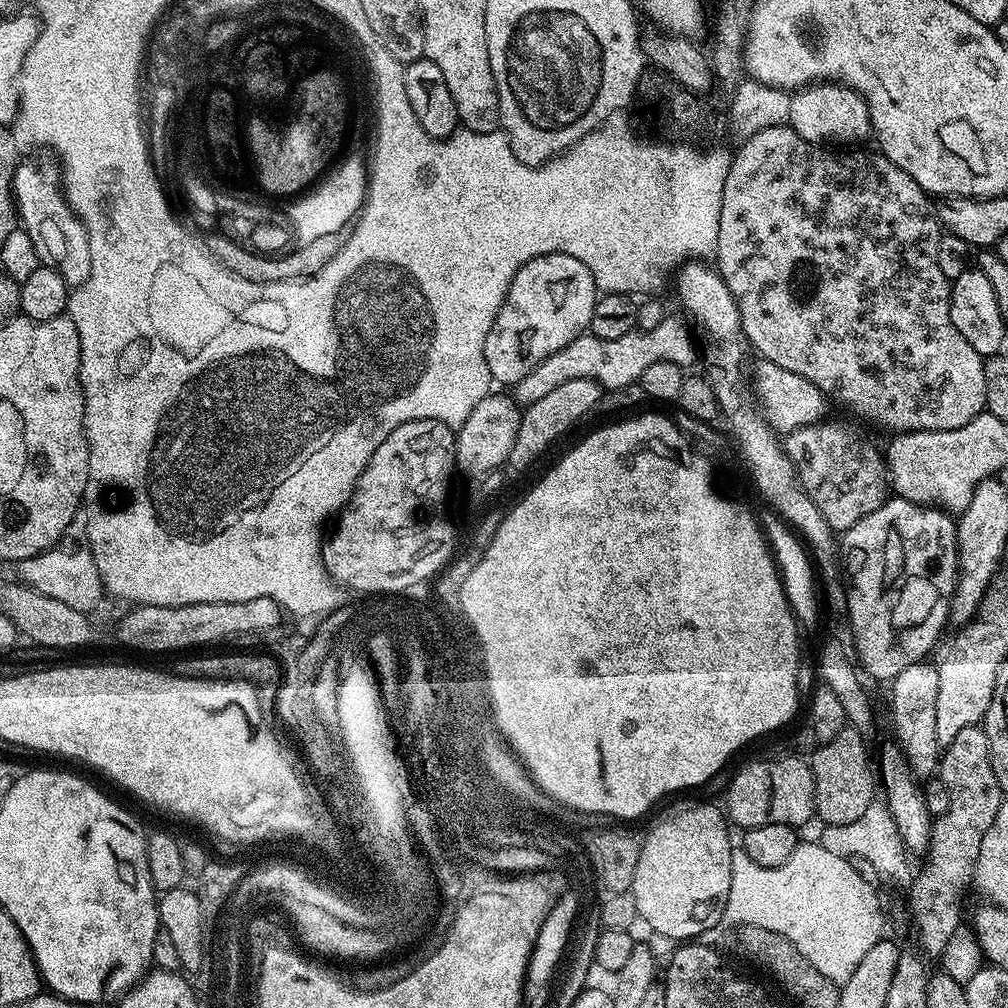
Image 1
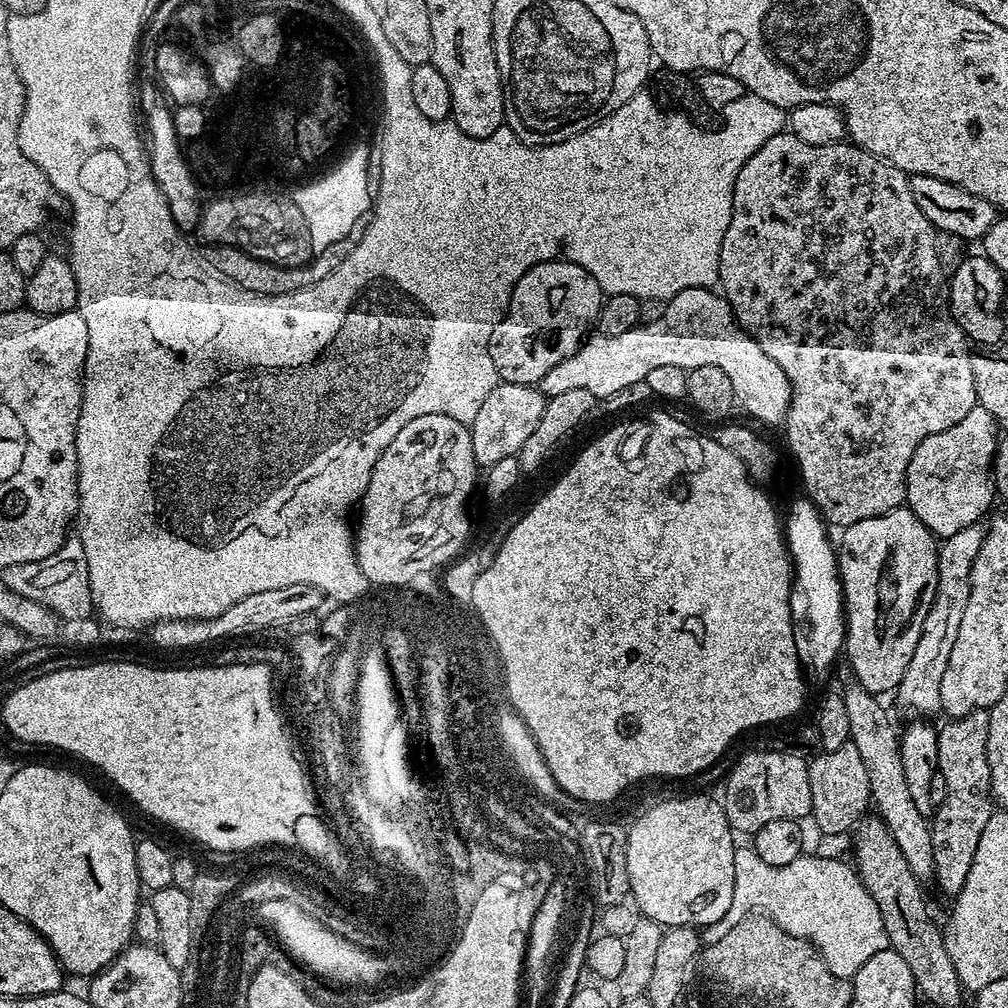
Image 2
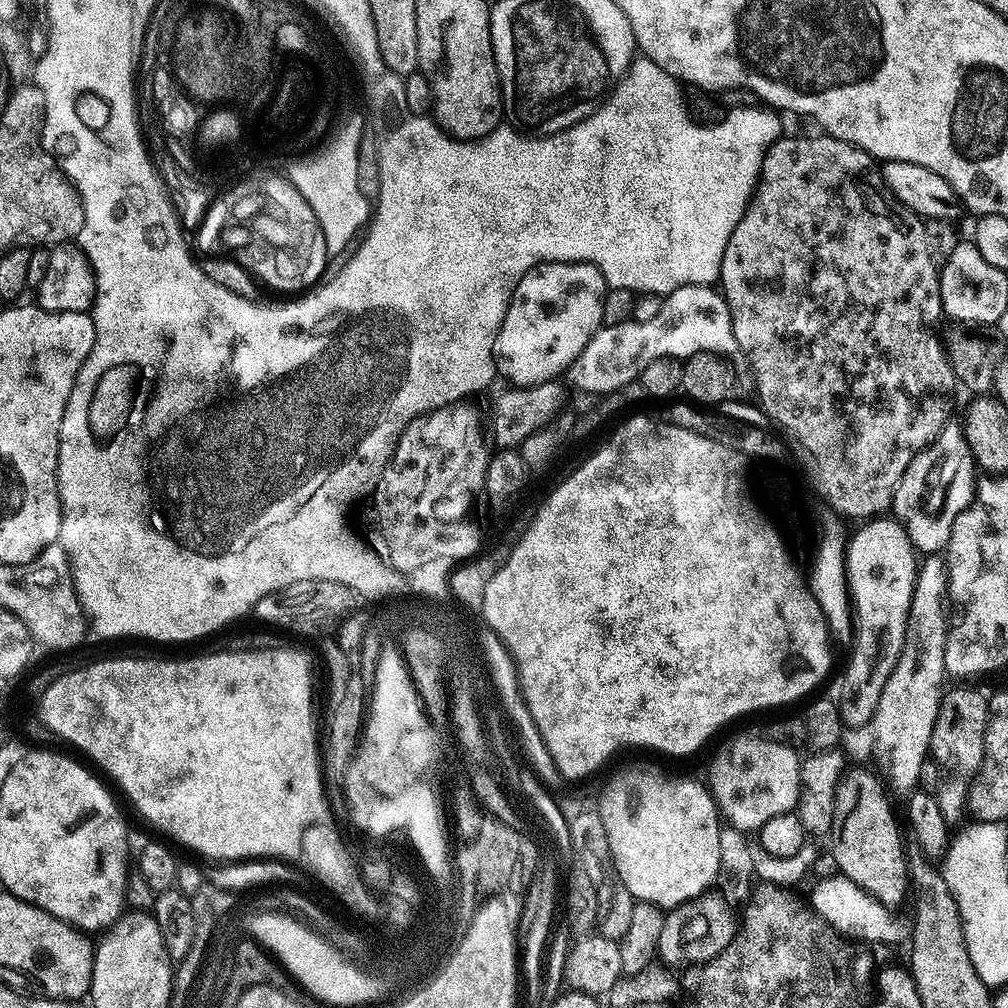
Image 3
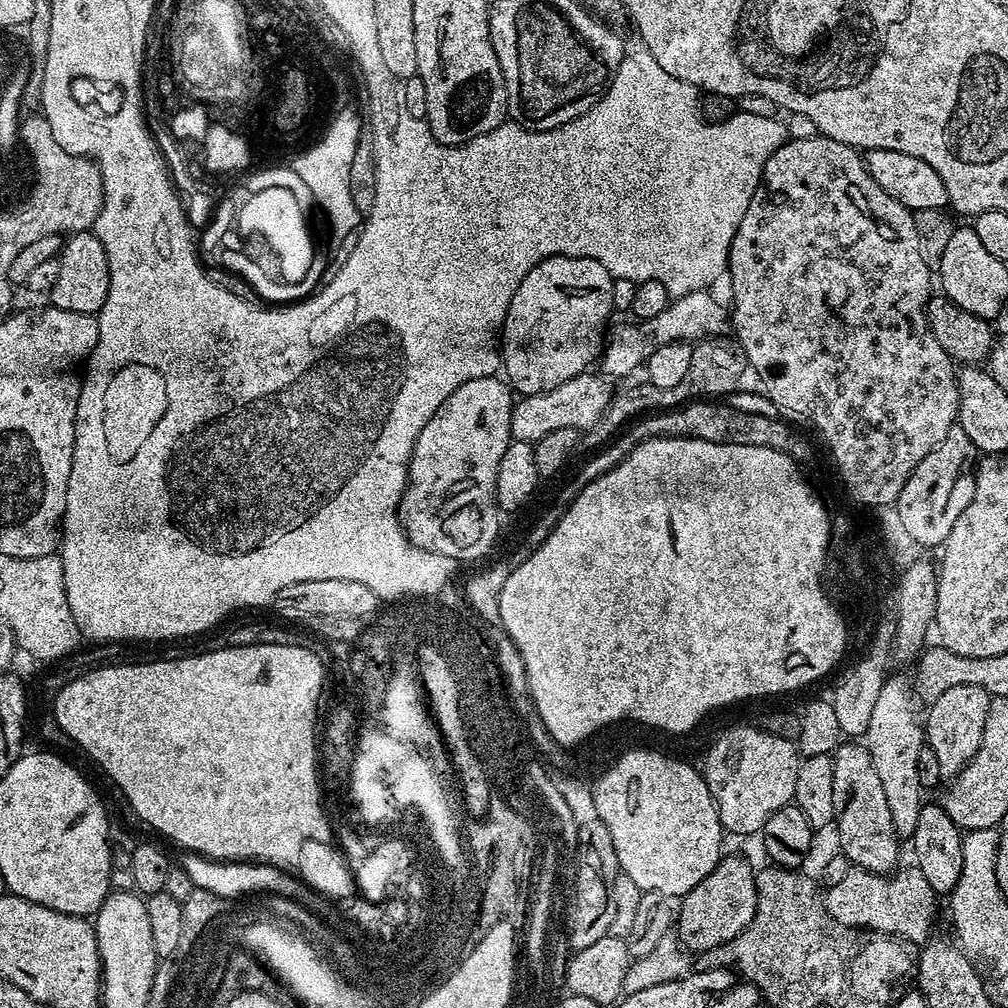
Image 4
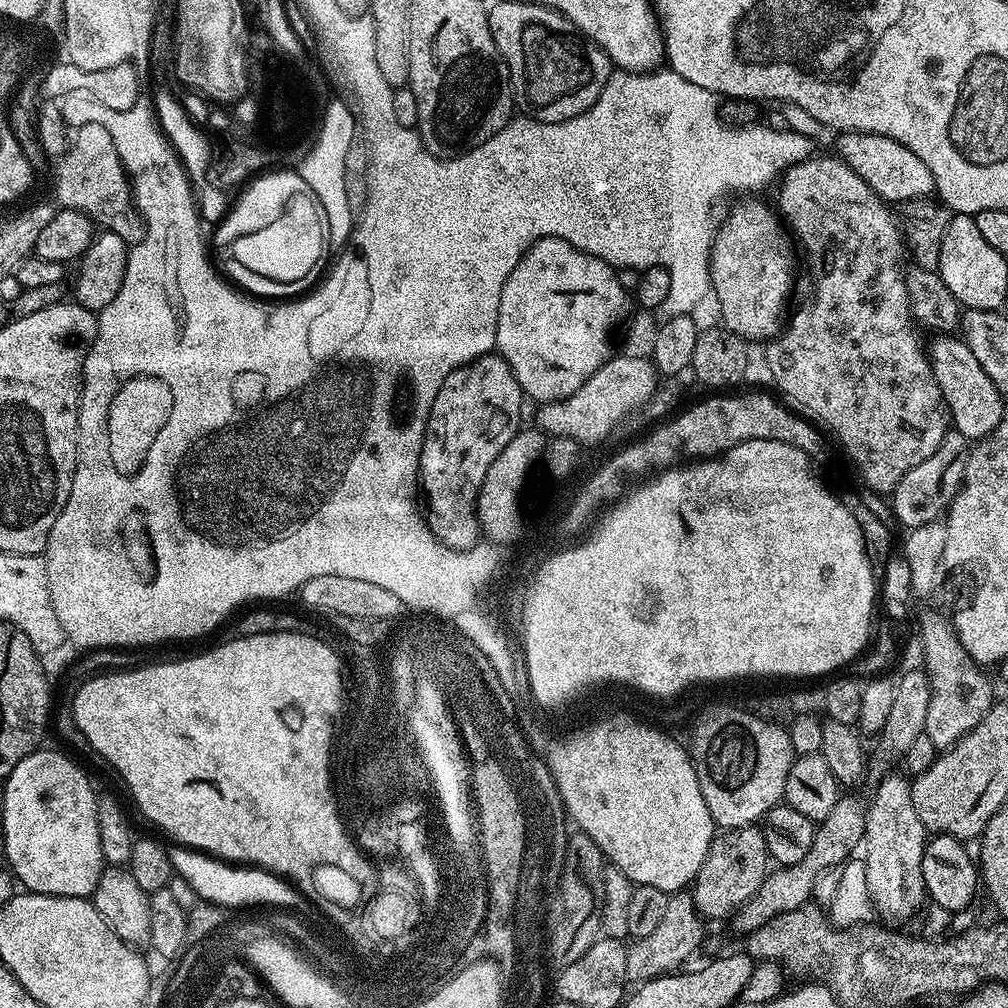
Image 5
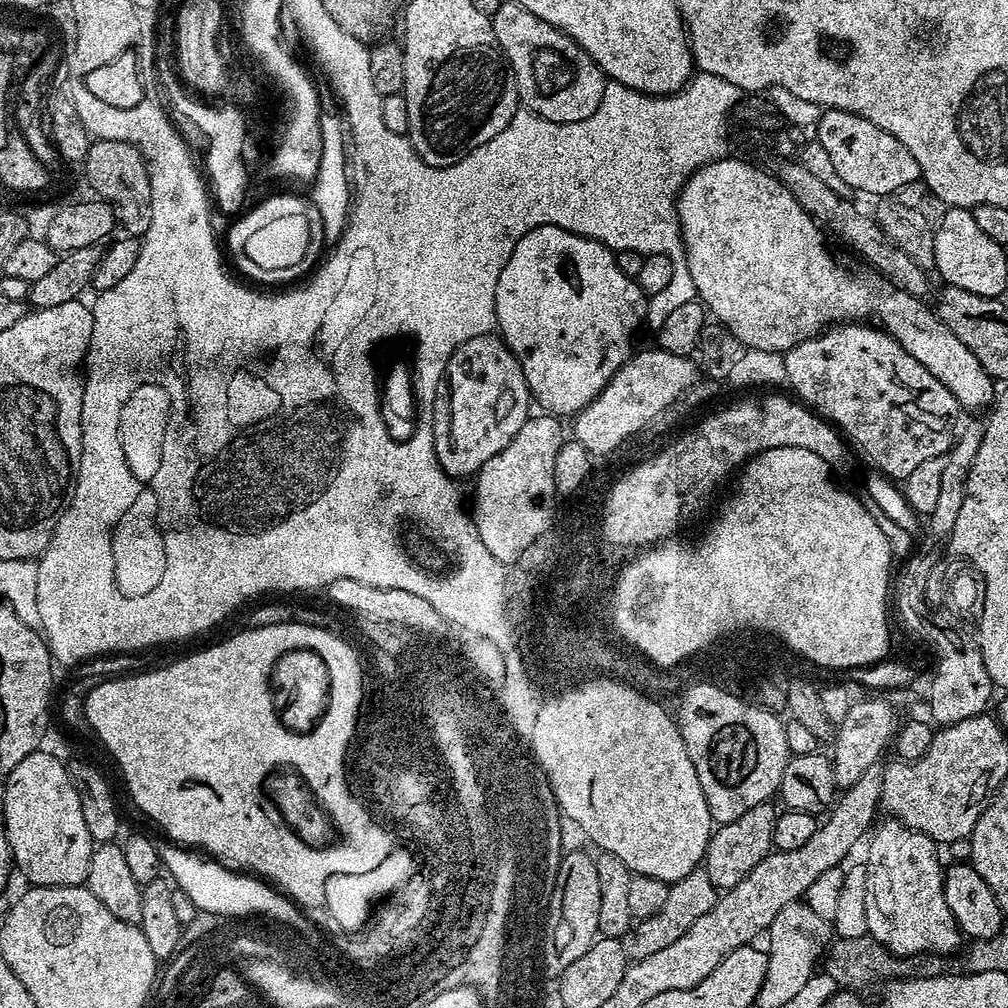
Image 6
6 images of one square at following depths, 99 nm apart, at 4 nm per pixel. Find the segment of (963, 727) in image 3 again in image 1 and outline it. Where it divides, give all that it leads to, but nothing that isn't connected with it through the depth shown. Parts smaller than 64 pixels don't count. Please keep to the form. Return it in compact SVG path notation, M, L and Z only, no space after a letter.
M983 727L961 730L954 742L943 749L938 778L950 790L950 810L935 817L926 853L928 862L908 892L916 944L934 958L940 958L950 938L961 931L960 906L964 902L964 891L973 887L978 850L982 850L982 838L986 838L986 830L990 830L1002 799Z

